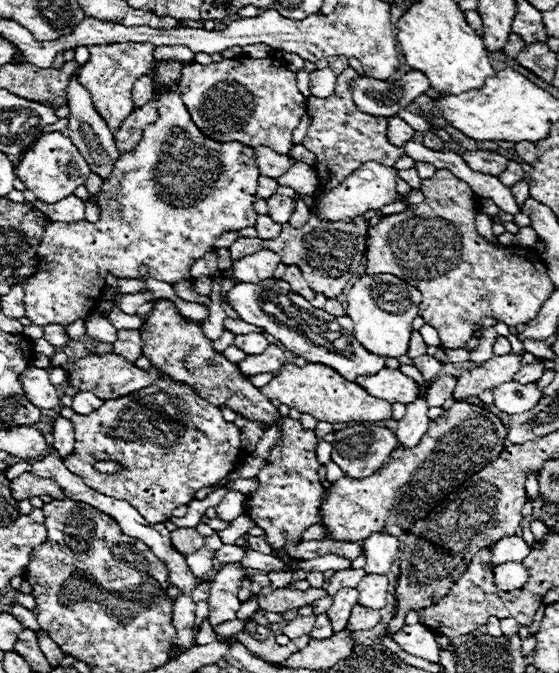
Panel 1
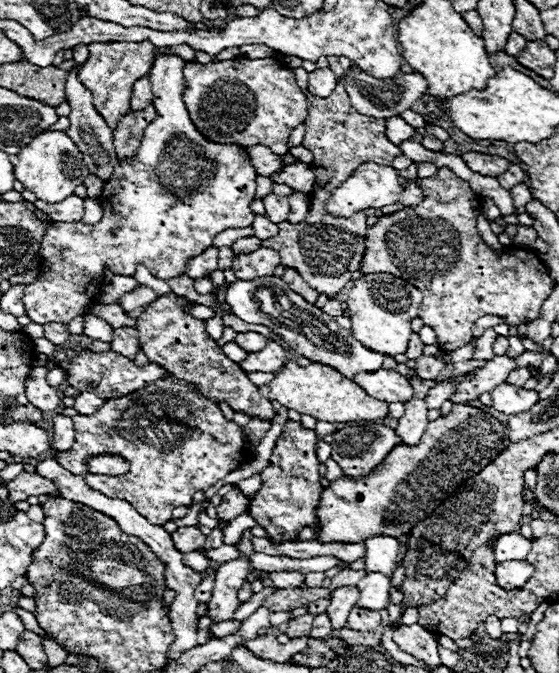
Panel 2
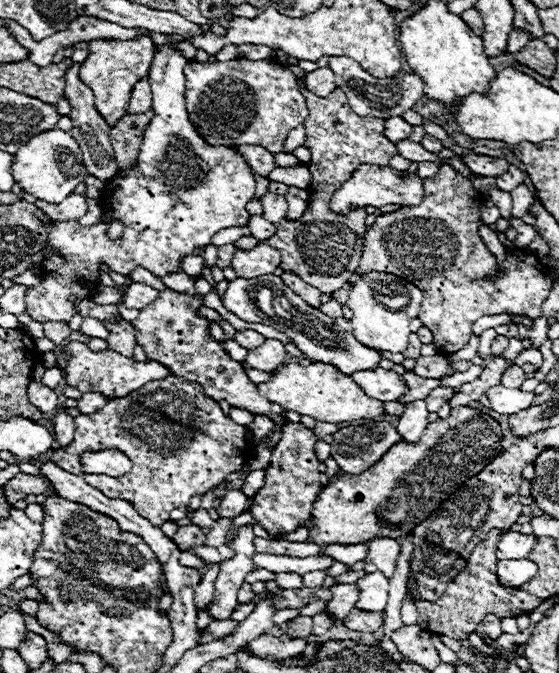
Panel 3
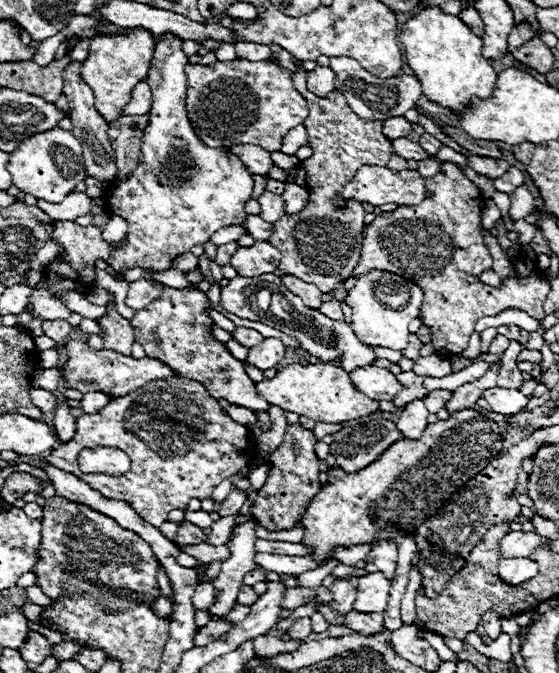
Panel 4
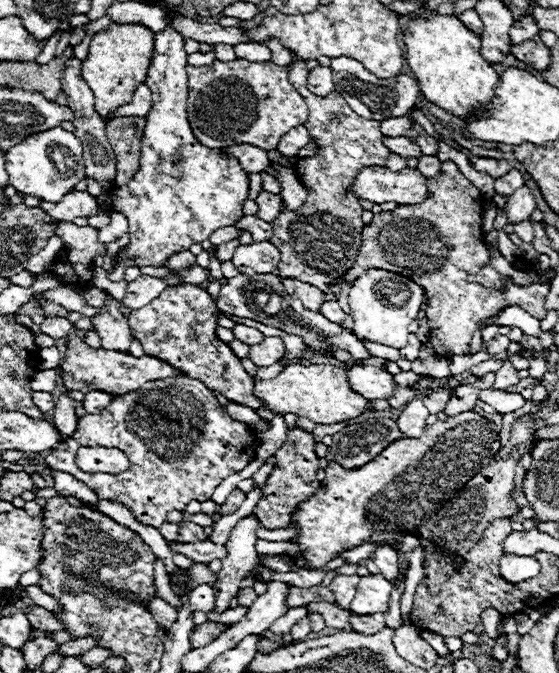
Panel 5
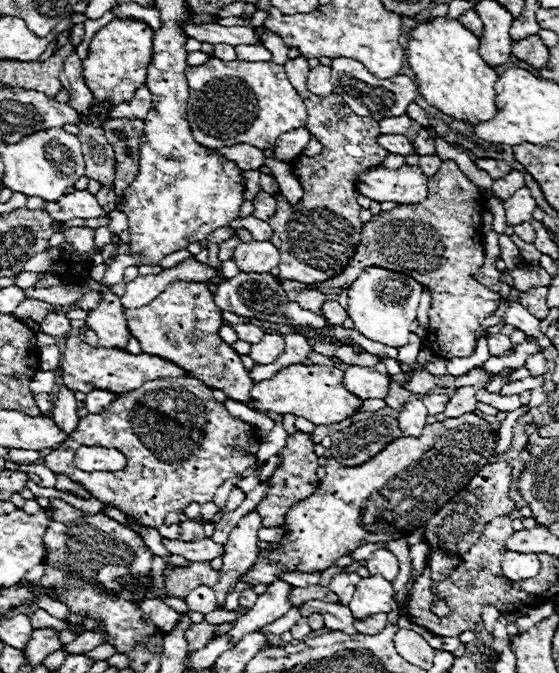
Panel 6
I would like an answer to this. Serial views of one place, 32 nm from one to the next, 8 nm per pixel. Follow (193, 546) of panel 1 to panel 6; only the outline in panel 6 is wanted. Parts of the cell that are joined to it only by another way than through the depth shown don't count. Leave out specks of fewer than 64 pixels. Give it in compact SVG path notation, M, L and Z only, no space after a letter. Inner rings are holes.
M192 520L180 522L180 536L178 536L178 540L182 540L182 542L196 542L196 540L202 540L204 536L206 534L204 534L202 524L196 524Z

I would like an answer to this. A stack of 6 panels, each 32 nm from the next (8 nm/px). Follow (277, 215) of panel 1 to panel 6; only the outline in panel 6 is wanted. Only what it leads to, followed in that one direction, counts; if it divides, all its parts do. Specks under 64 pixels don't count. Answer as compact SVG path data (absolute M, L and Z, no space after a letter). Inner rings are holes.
M258 192L258 196L254 198L254 206L256 206L256 210L252 216L256 216L256 218L268 220L276 214L276 200L268 192Z

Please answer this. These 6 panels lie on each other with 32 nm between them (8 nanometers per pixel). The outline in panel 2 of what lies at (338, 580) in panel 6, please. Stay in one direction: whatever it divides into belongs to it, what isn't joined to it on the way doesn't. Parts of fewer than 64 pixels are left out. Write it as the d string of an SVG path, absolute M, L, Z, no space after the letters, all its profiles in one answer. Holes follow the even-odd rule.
M342 586L342 588L334 590L332 602L330 602L328 610L326 610L334 630L340 630L340 628L346 626L348 614L356 606L356 602L358 602L358 590L354 586Z

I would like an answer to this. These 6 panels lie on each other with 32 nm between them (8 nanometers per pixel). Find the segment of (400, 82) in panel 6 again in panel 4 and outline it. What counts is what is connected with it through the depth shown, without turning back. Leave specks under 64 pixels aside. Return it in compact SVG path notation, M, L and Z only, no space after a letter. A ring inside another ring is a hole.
M346 56L330 58L330 68L334 70L336 90L342 90L342 94L348 100L348 104L352 106L352 110L362 118L386 120L392 116L402 116L402 114L406 114L406 110L414 108L418 98L422 96L422 84L416 76L402 74L402 76L378 80L378 78L366 74L366 70L356 60L346 58Z

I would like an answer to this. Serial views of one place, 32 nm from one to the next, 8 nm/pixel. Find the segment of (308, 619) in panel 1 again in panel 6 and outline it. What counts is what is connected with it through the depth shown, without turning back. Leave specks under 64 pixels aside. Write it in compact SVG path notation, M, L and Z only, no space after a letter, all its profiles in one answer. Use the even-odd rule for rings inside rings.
M300 618L294 626L292 626L292 636L296 638L296 640L306 640L306 636L312 632L310 630L310 624L308 624L308 618Z

